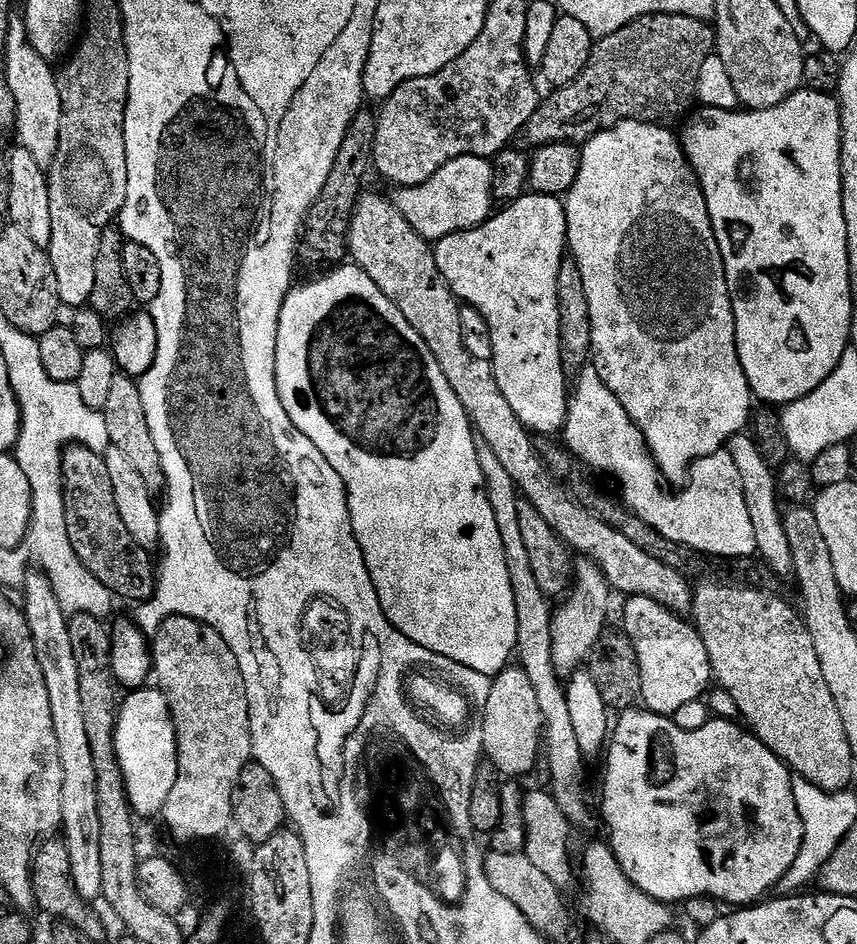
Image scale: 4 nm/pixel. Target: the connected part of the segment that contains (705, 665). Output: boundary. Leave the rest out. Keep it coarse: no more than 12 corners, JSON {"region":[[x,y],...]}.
{"region":[[629,596],[643,707],[669,718],[714,680],[683,615]]}

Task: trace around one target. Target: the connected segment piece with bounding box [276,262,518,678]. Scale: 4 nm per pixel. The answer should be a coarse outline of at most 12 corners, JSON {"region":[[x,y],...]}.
{"region":[[355,263],[284,299],[276,385],[384,617],[494,678],[518,608],[481,449]]}

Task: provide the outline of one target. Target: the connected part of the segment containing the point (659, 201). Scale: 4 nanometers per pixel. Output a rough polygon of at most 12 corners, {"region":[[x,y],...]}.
{"region":[[673,129],[591,136],[566,193],[592,356],[661,477],[754,416]]}

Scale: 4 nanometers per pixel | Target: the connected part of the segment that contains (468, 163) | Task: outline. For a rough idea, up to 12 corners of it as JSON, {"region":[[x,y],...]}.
{"region":[[463,156],[397,187],[396,209],[435,242],[493,215],[492,160]]}

